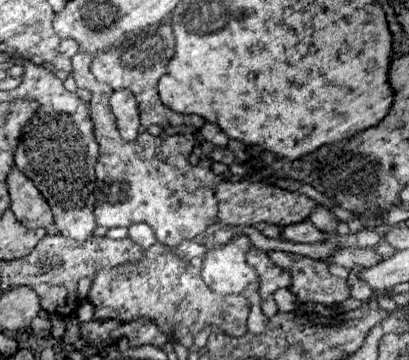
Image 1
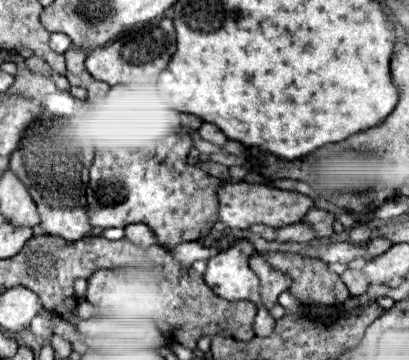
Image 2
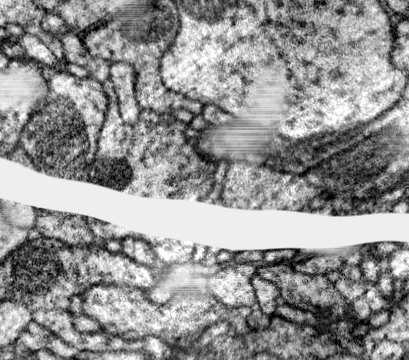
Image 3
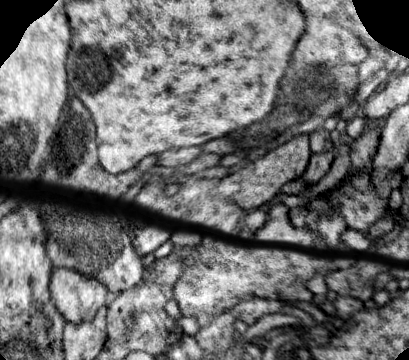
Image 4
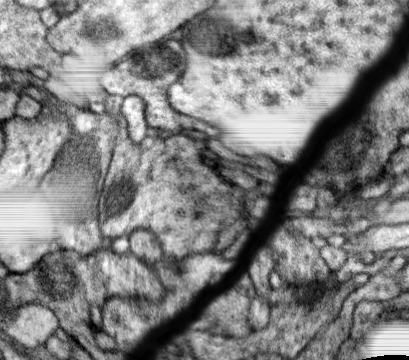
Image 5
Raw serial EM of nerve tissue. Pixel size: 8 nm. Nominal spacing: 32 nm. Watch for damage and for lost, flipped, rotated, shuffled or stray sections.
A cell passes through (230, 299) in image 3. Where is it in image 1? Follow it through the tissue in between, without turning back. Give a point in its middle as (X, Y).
(224, 268)

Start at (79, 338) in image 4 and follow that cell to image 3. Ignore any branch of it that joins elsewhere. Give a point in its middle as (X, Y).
(0, 240)

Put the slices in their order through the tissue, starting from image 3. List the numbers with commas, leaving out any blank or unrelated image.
3, 5, 2, 1, 4

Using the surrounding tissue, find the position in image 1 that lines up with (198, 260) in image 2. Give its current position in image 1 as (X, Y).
(196, 257)

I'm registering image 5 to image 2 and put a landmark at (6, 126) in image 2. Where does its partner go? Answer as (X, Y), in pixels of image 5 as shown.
(40, 151)

